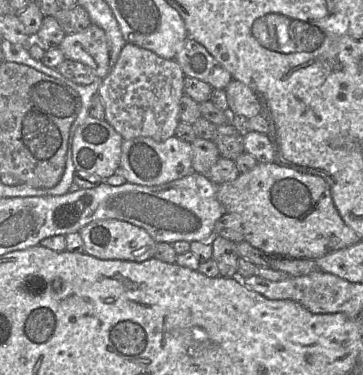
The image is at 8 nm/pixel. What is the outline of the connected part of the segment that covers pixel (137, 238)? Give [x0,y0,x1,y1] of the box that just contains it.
[79,219,157,262]

